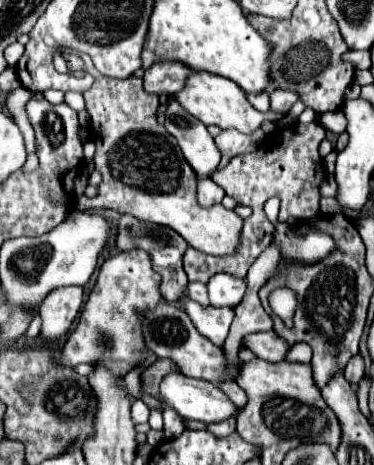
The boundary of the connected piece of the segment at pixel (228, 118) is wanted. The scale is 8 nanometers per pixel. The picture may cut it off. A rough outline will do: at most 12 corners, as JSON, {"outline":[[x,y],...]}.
{"outline":[[192,71],[174,95],[204,125],[252,133],[286,115],[256,111],[234,81]]}

